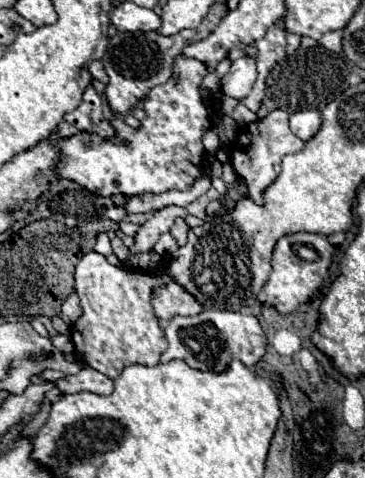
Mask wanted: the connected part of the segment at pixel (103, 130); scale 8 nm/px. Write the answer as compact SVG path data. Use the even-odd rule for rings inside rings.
M87 87L87 91L83 93L81 105L75 111L67 113L65 121L75 125L79 131L91 131L91 133L105 135L105 139L113 137L115 141L119 141L113 135L113 129L101 111L101 97L97 95L97 91L93 87Z

